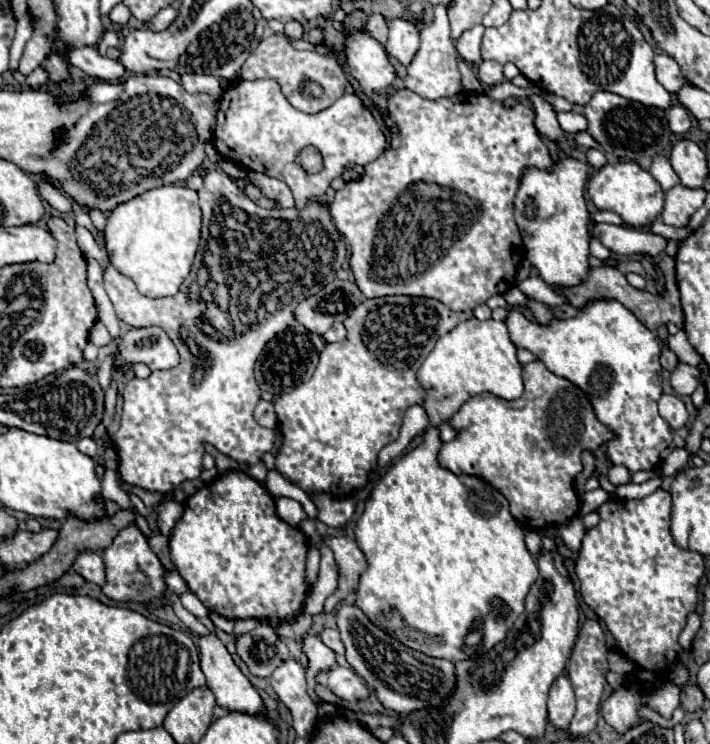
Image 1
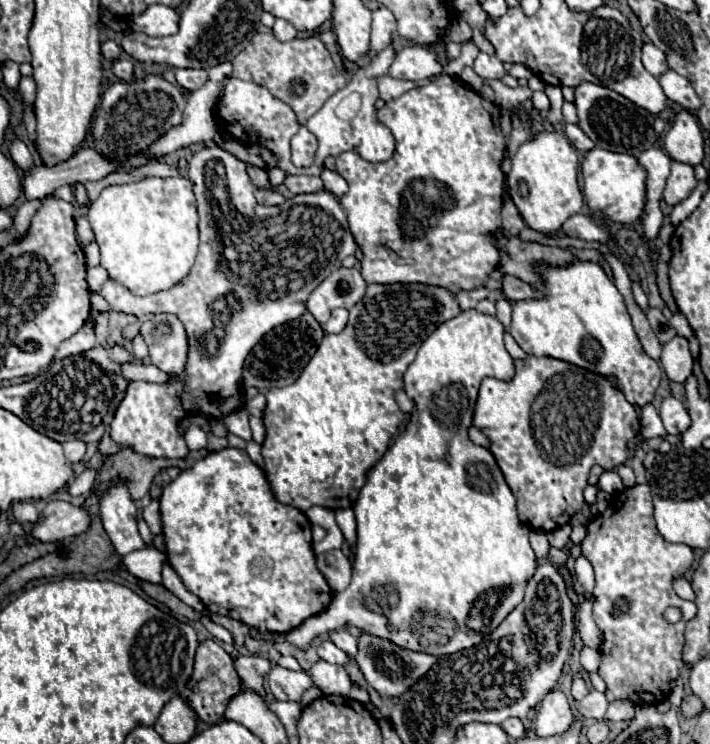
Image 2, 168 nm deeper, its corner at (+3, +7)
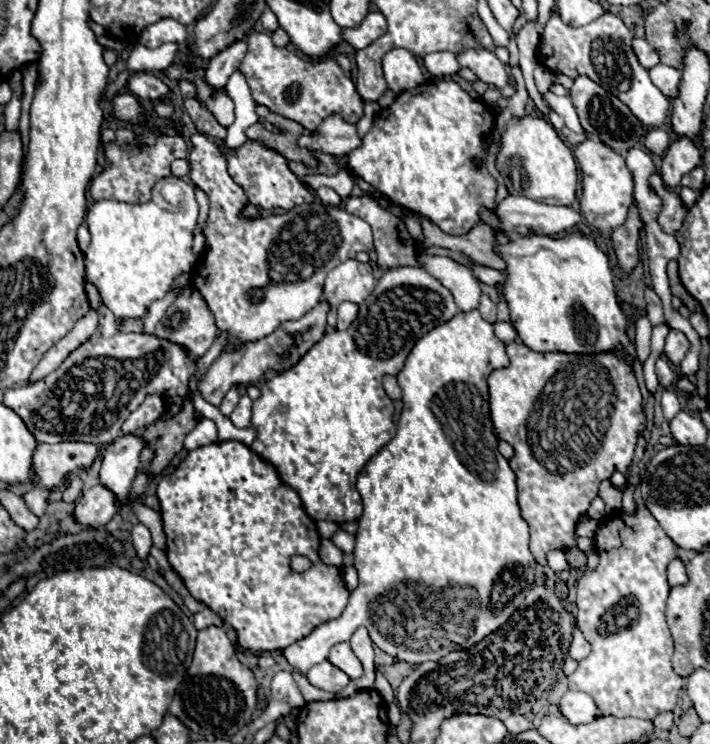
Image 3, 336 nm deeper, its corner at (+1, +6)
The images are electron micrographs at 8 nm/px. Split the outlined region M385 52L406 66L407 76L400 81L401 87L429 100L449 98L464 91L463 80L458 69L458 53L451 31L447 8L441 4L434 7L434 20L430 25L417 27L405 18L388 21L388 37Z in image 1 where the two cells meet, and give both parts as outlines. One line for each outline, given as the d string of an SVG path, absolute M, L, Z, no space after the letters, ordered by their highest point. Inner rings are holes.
M441 4L434 7L434 20L420 27L420 45L417 54L406 65L407 76L400 81L401 87L429 100L449 98L464 91L463 80L458 69L458 53L451 31L447 8Z
M405 18L388 21L388 37L384 43L385 52L397 59L403 66L409 65L420 45L420 27L412 25Z

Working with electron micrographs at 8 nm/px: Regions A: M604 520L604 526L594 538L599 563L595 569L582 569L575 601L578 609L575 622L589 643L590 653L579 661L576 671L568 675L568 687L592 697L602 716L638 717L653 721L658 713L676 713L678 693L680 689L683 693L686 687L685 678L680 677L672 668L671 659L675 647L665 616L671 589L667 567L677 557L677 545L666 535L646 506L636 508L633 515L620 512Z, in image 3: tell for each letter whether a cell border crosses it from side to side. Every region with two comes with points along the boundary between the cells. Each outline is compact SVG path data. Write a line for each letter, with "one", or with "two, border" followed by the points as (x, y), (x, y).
A: one

